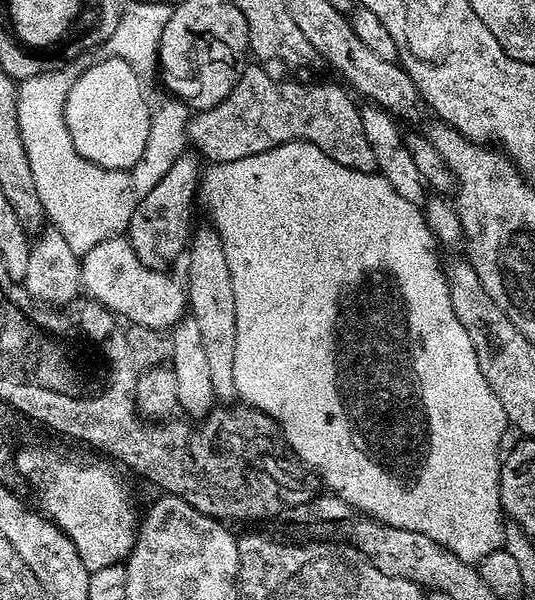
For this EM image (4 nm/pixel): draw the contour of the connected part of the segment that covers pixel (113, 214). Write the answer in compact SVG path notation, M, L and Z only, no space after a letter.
M24 92L24 100L18 97L18 126L30 158L30 170L34 173L34 183L38 186L44 214L51 227L66 238L70 250L83 254L94 250L98 242L127 233L130 218L134 218L134 210L138 210L138 202L142 202L142 198L162 182L170 166L185 155L189 147L190 109L171 94L154 104L149 114L149 138L142 156L132 168L116 171L100 168L84 158L72 145L66 121L60 124L52 112L40 112L40 108L36 108L36 96L40 96L40 92Z

